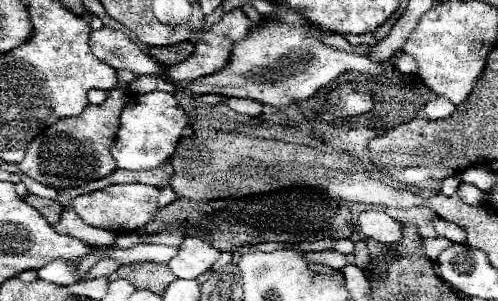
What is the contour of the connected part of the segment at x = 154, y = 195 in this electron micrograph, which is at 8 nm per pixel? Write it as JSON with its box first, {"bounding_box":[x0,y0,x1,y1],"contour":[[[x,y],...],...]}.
{"bounding_box":[72,184,160,234],"contour":[[[114,184],[90,194],[76,196],[72,202],[72,208],[90,226],[106,228],[114,234],[128,234],[148,224],[154,218],[158,210],[158,194],[160,194],[158,188],[152,188],[146,184]]]}

